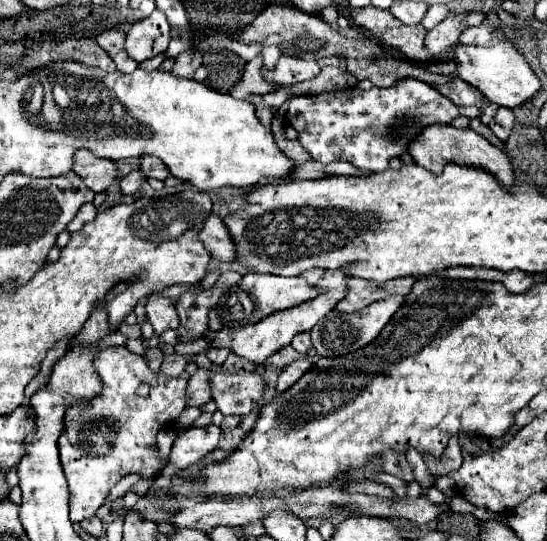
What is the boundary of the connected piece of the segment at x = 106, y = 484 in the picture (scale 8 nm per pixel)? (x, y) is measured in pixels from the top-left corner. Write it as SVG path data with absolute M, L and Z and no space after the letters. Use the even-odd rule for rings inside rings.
M125 347L103 349L95 359L95 367L103 381L103 393L89 403L85 403L85 401L75 403L65 413L65 429L59 437L61 465L63 465L63 473L67 477L67 483L69 483L69 493L71 493L69 507L71 507L73 523L95 515L95 511L103 505L103 499L109 495L109 491L115 487L115 483L119 483L125 475L139 473L143 479L149 479L149 481L155 477L157 469L161 467L155 437L157 437L159 429L165 427L165 423L167 423L167 427L171 423L175 423L175 419L185 409L185 389L187 389L189 375L171 379L161 373L153 373L141 355L135 355ZM141 383L147 383L151 387L151 393L145 399L135 393Z

